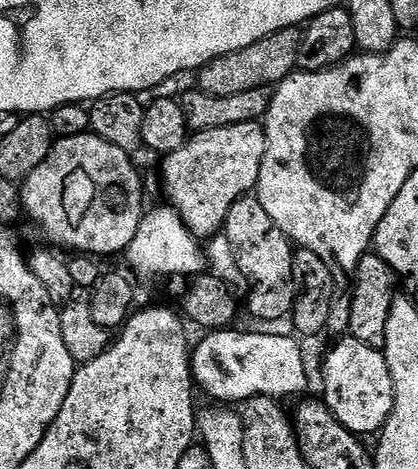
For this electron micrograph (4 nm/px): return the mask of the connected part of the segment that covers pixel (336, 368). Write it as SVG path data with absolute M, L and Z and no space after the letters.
M342 337L322 363L322 391L326 408L359 437L373 436L388 421L394 404L392 373L388 373L385 354L353 337Z

